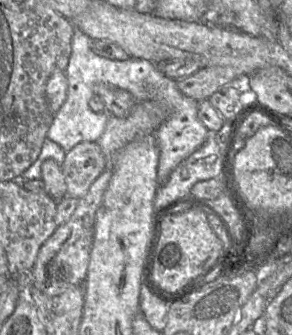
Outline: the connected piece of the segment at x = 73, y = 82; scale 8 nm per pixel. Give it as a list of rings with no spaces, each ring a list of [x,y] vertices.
[[[75,28],[71,40],[71,53],[65,70],[68,81],[67,98],[55,114],[47,132],[47,139],[58,144],[65,152],[81,142],[97,142],[103,134],[109,114],[107,111],[95,113],[89,107],[96,84],[109,84],[128,91],[136,102],[155,101],[167,107],[167,118],[155,132],[159,149],[157,169],[158,187],[165,184],[172,171],[187,157],[198,150],[207,140],[209,130],[198,117],[195,99],[183,95],[177,88],[177,81],[166,77],[158,65],[141,58],[111,60],[97,55],[91,49],[92,39]]]

